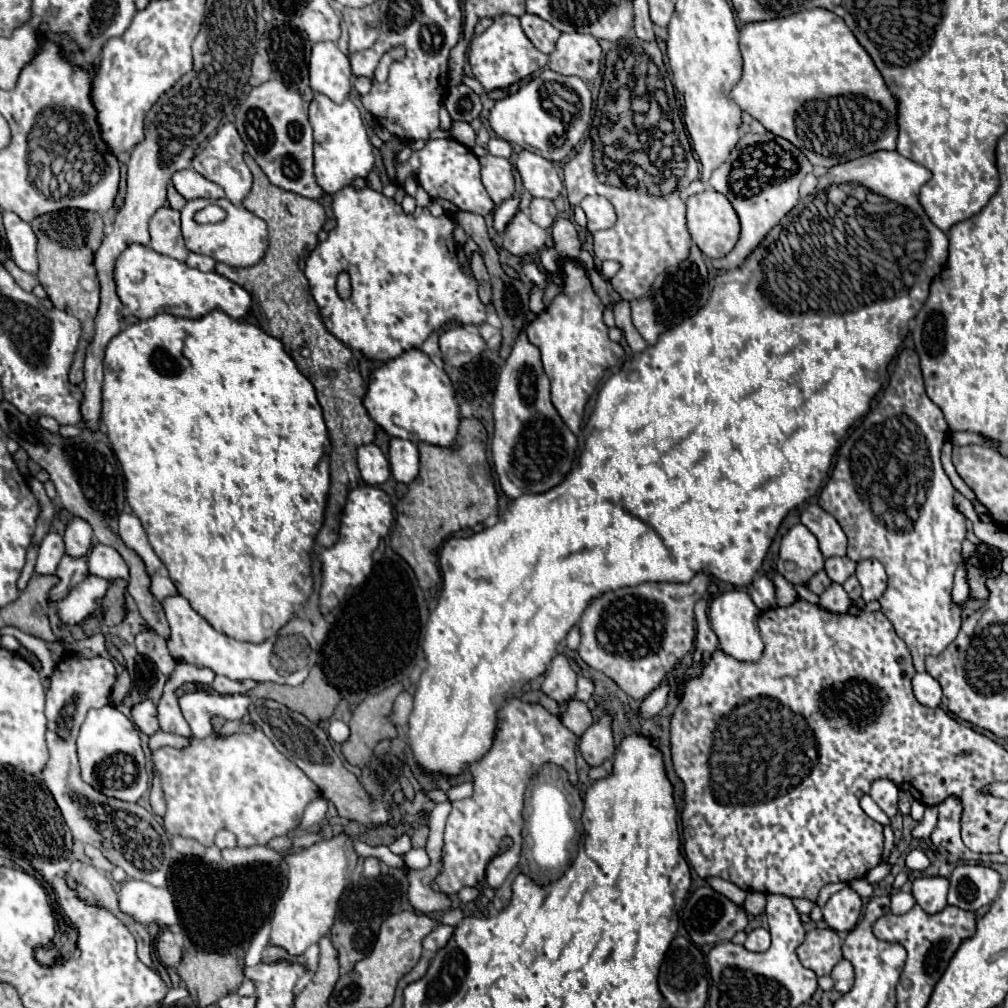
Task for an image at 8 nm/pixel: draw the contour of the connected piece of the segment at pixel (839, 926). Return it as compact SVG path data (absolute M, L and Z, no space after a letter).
M843 888L833 894L823 906L823 920L835 932L849 932L861 914L861 898L855 890Z

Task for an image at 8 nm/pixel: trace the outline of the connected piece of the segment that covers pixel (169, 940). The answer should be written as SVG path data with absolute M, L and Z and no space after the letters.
M161 930L161 934L157 936L157 954L159 960L167 966L167 968L175 968L181 962L181 948L175 944L173 932L171 930Z

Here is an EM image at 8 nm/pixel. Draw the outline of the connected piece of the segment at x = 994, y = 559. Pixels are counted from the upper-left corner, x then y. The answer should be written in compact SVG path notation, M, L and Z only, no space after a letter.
M977 544L975 554L965 560L969 598L985 600L989 596L989 590L985 588L985 578L995 578L1001 574L1001 558L1003 554L997 548L987 544Z

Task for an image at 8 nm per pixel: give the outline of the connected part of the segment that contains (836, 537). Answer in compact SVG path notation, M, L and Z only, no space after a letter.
M809 504L801 512L801 524L809 528L809 532L817 538L819 546L825 548L825 558L843 556L847 550L847 536L837 524L837 520L821 510L819 504Z

